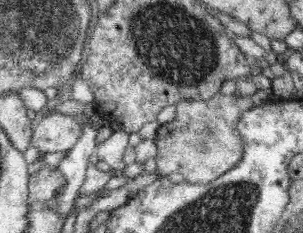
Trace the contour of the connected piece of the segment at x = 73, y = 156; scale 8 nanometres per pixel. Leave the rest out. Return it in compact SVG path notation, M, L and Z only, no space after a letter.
M82 119L82 134L77 143L72 147L66 158L63 158L58 166L59 171L66 179L64 193L56 199L56 205L53 208L57 212L66 216L70 212L79 188L85 181L85 173L90 163L91 154L95 150L96 137L95 128L91 124L86 124L88 120Z

